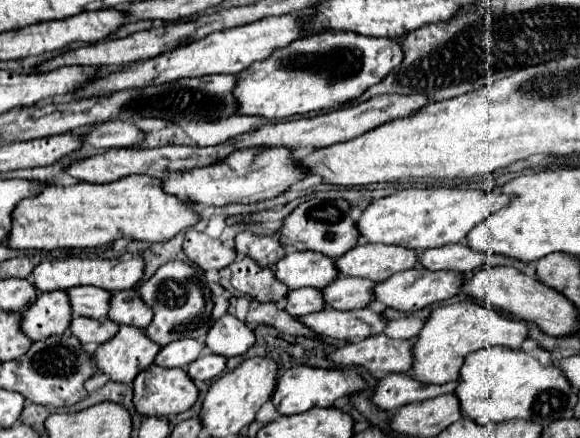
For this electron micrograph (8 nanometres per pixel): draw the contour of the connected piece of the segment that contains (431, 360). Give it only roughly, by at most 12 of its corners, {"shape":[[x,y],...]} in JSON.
{"shape":[[487,305],[431,311],[411,375],[459,379],[479,349],[521,347],[529,329]]}

